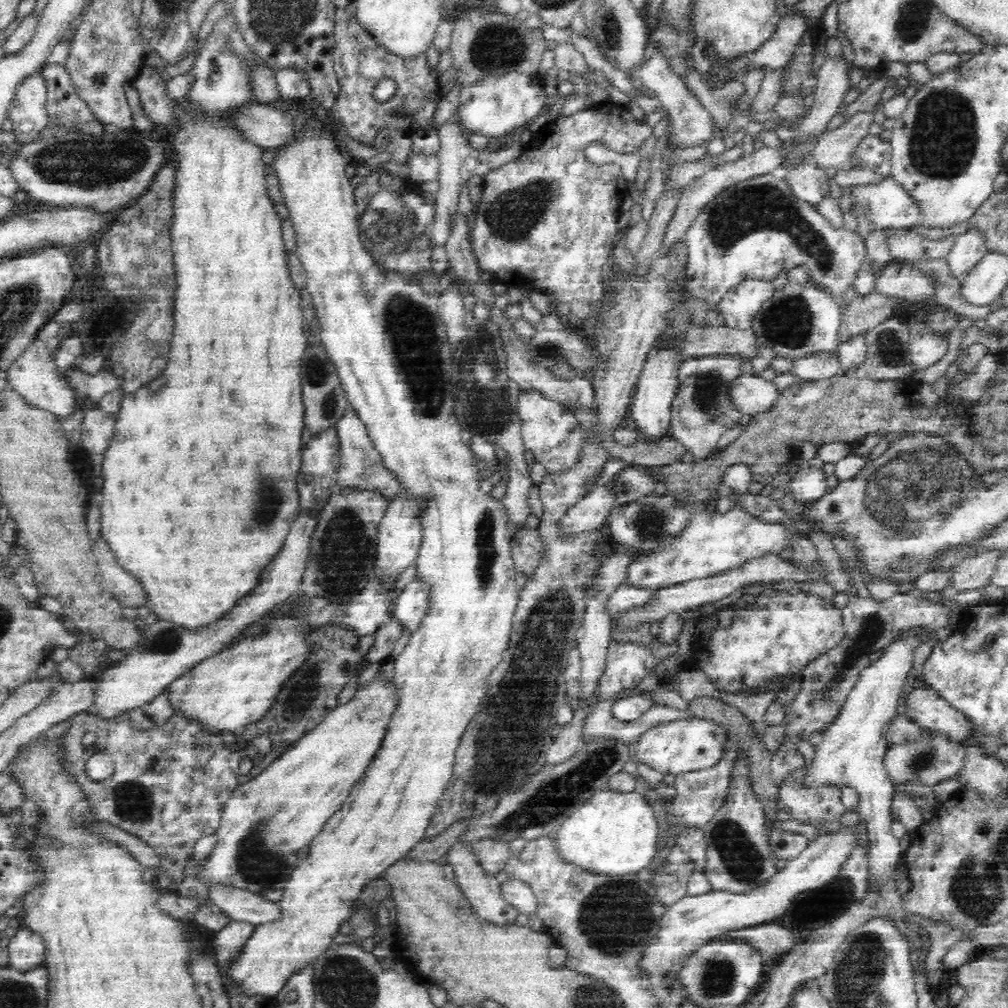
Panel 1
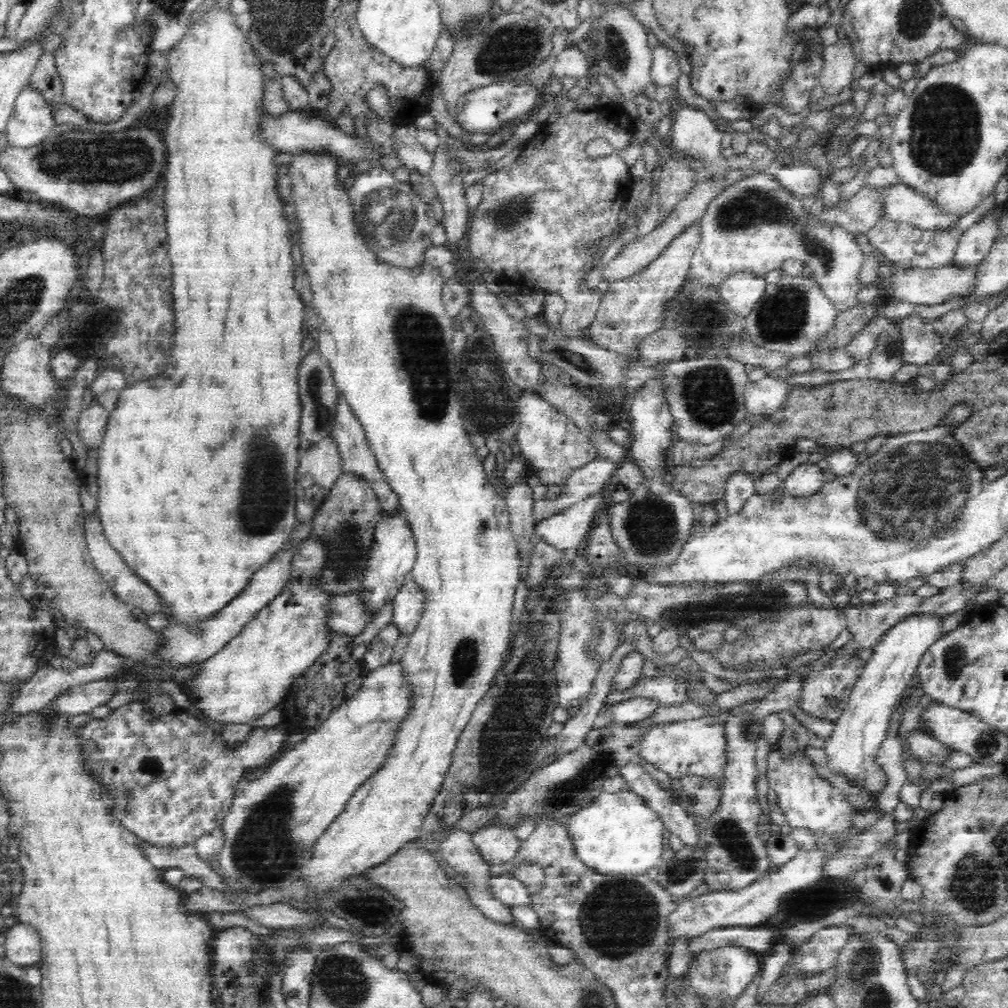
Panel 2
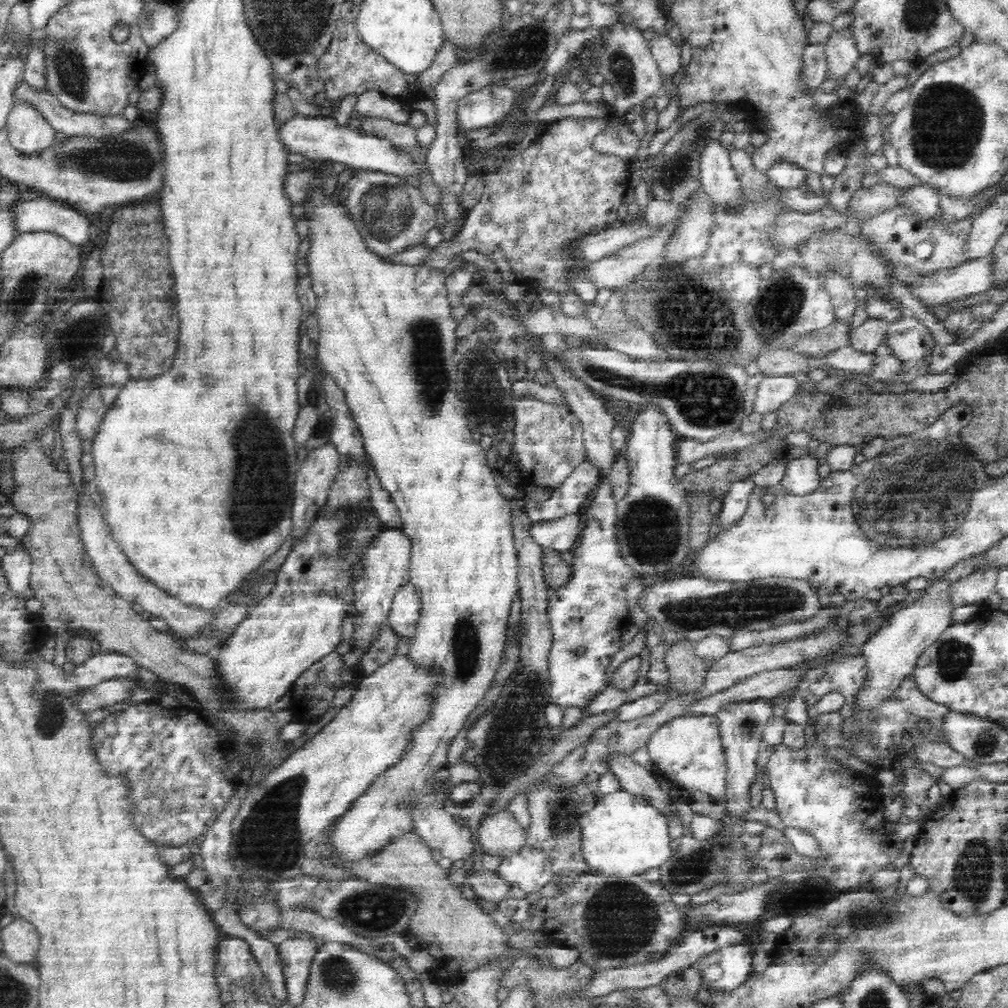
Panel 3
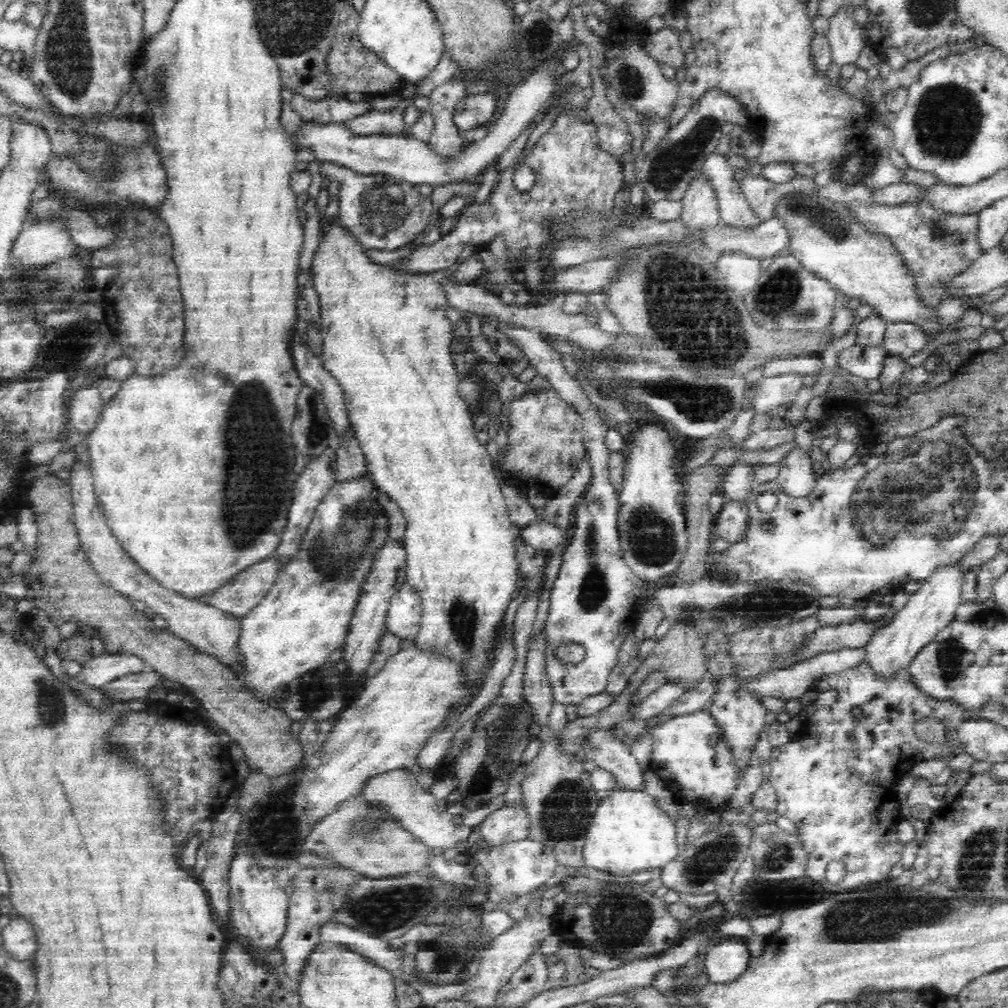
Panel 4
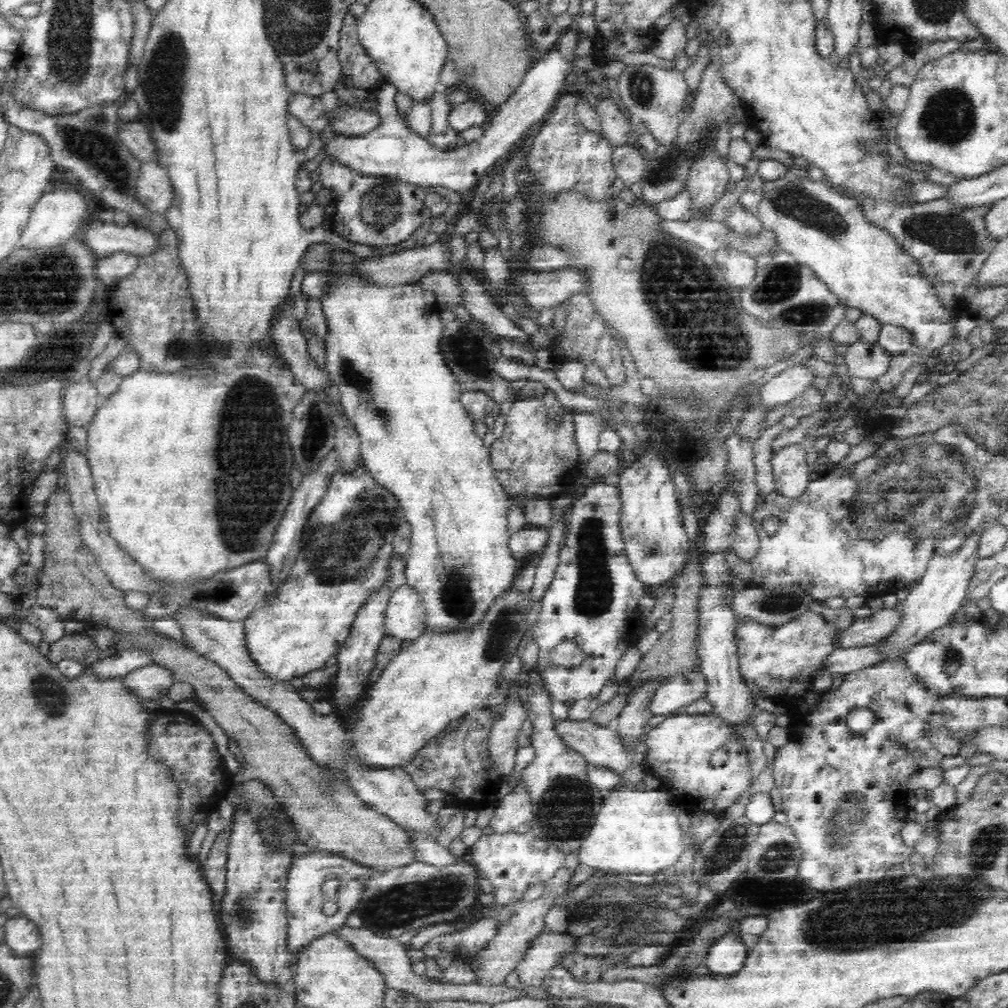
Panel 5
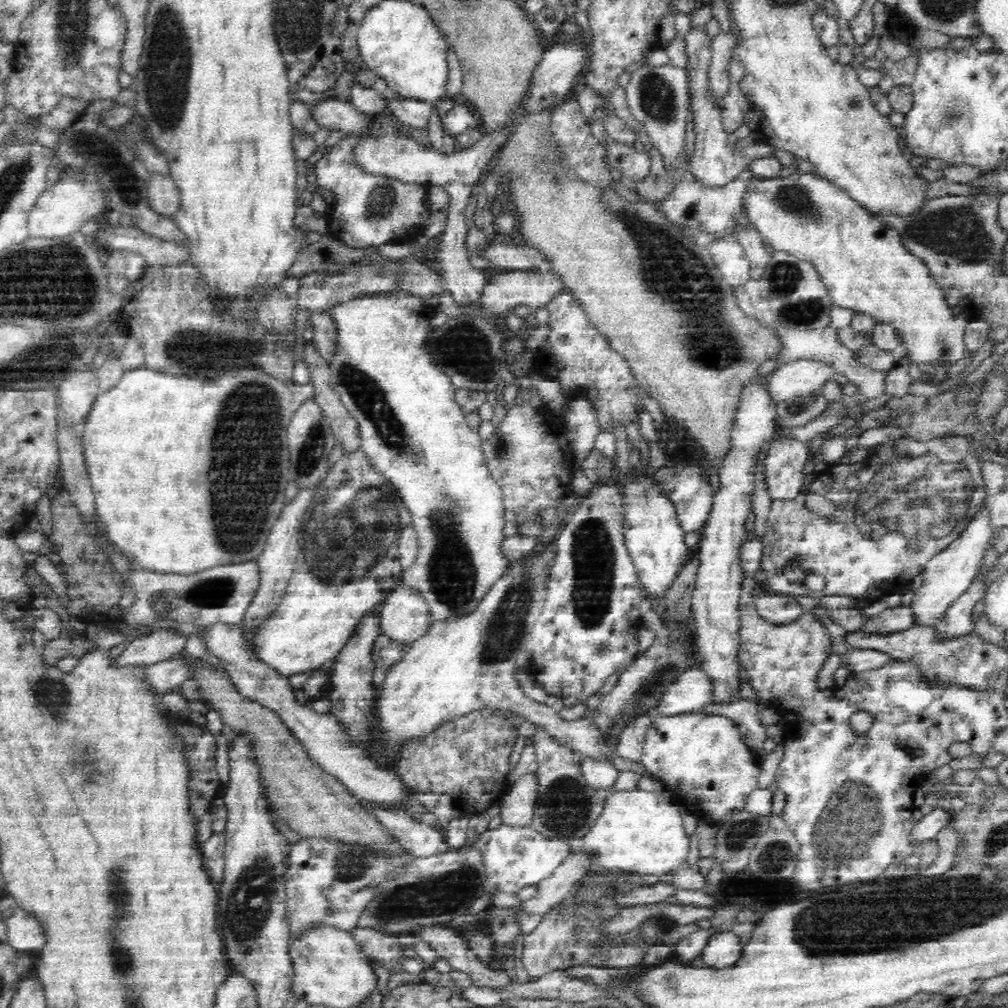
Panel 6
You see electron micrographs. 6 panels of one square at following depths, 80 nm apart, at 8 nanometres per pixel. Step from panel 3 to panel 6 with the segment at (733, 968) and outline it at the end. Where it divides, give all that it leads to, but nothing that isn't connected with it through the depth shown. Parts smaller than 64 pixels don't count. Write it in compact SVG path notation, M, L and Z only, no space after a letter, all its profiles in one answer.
M732 931L714 933L704 944L700 957L705 966L725 968L733 966L742 952L738 935Z

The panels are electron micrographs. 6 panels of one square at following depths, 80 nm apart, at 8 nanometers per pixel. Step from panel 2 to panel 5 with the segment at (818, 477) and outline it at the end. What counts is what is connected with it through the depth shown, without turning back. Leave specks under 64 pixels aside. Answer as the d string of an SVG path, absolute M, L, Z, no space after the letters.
M800 443L773 448L770 466L774 480L773 492L783 498L800 496L812 476L807 469L806 448Z

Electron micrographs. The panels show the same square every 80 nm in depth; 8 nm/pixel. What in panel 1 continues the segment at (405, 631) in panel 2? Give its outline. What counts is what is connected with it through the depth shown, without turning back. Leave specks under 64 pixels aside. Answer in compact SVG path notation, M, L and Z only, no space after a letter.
M413 579L404 586L392 606L392 617L409 633L415 632L425 614L428 587Z

